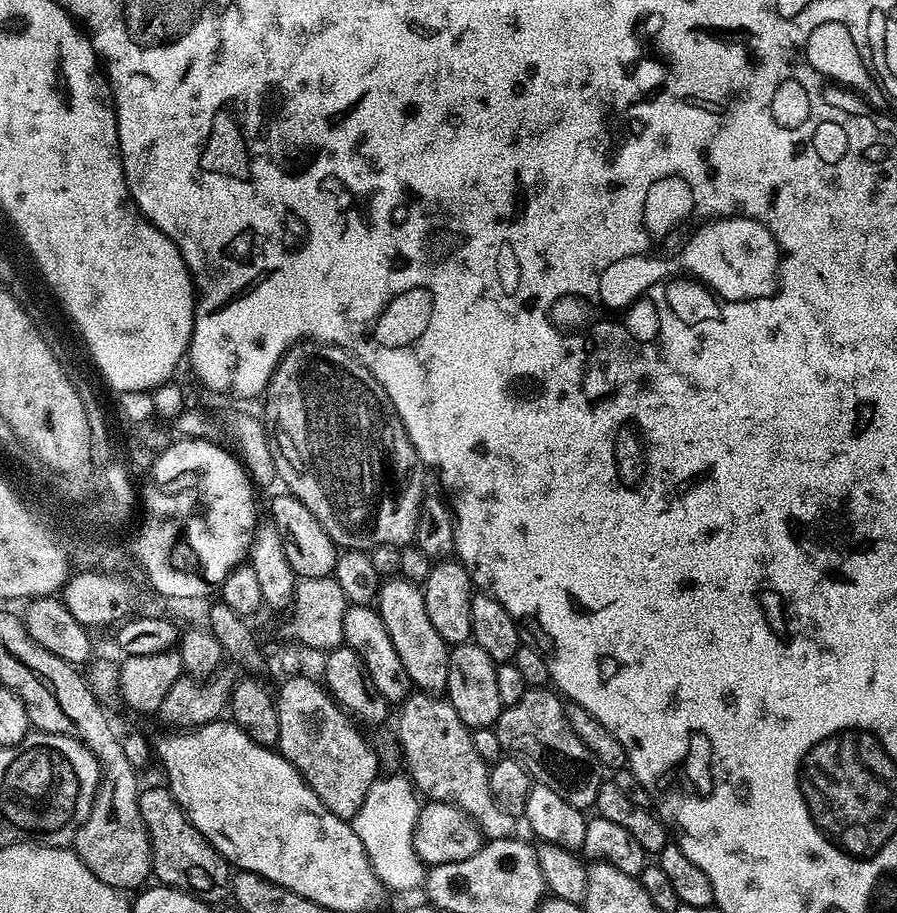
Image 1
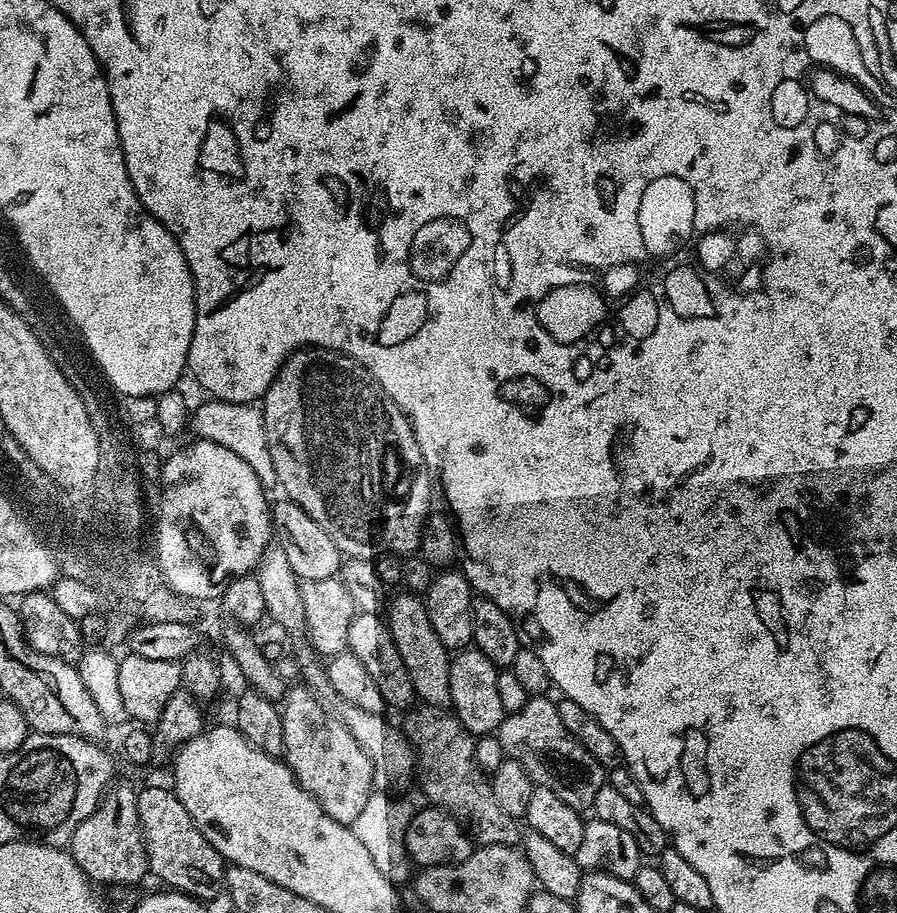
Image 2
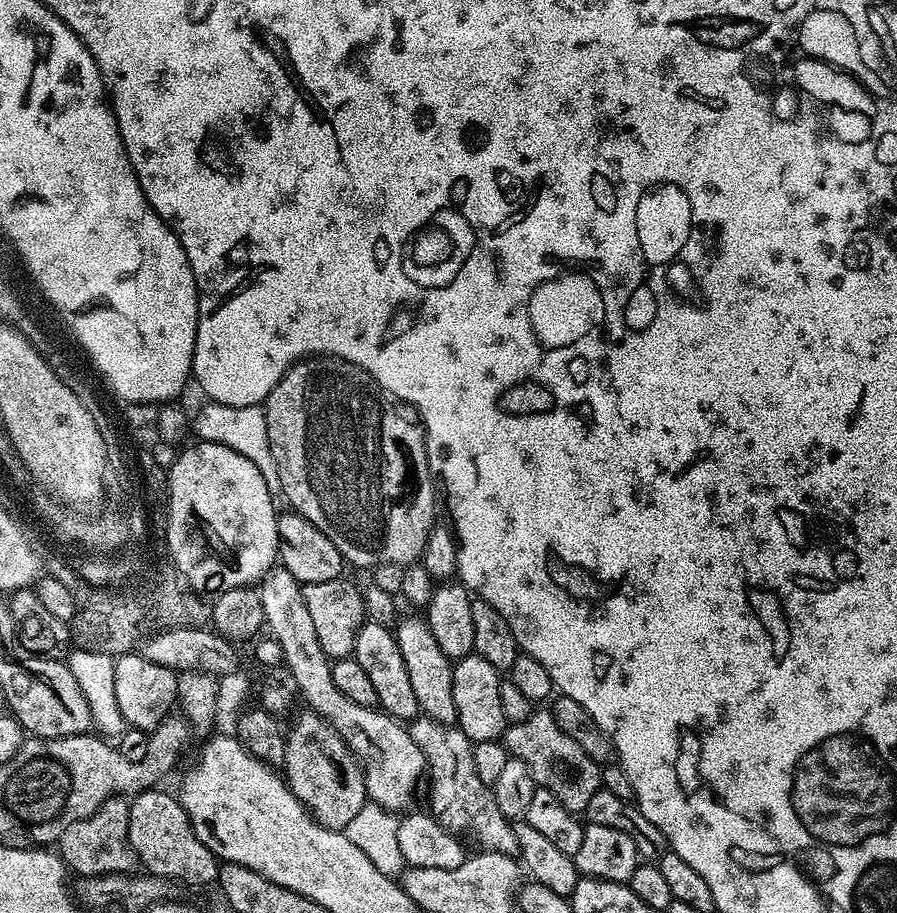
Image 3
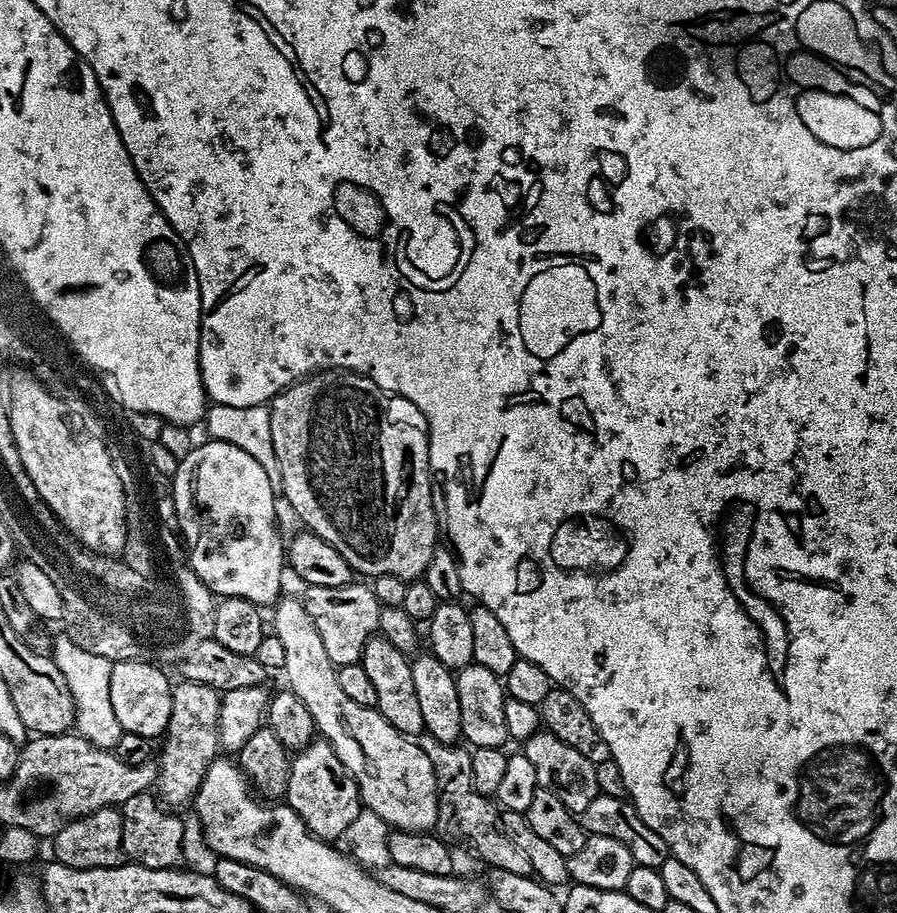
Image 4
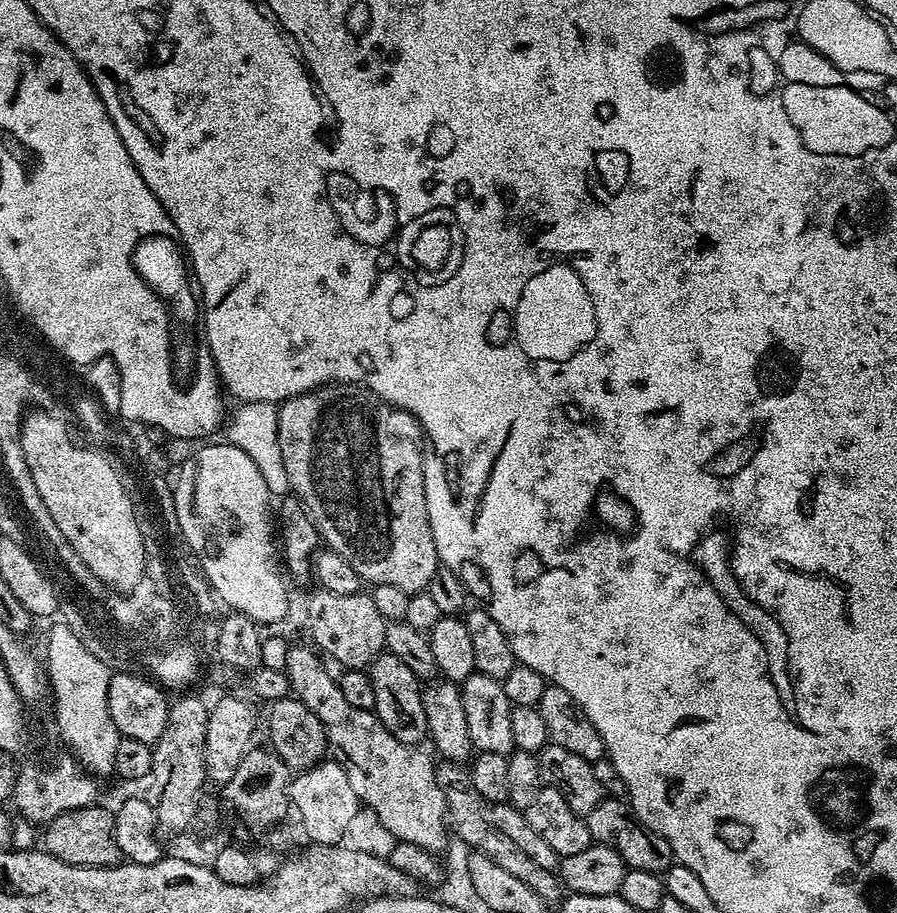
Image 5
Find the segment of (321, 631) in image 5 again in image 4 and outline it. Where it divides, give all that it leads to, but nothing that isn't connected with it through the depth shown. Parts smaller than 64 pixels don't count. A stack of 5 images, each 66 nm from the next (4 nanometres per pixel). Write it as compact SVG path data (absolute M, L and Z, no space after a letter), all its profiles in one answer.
M353 582L346 586L311 586L307 591L308 596L303 597L304 605L333 665L359 664L366 642L377 635L379 626L381 607L371 587L367 583Z

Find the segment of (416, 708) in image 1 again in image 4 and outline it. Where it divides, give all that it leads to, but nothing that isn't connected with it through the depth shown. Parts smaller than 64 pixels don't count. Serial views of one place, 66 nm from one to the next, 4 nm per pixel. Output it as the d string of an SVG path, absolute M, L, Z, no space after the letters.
M429 735L423 737L422 747L434 766L436 786L440 793L440 809L436 819L439 835L444 838L453 836L462 847L469 848L486 863L493 864L493 869L519 876L533 875L526 850L512 841L511 834L504 828L497 805L474 786L471 751L467 747L460 748L459 743L443 744Z

